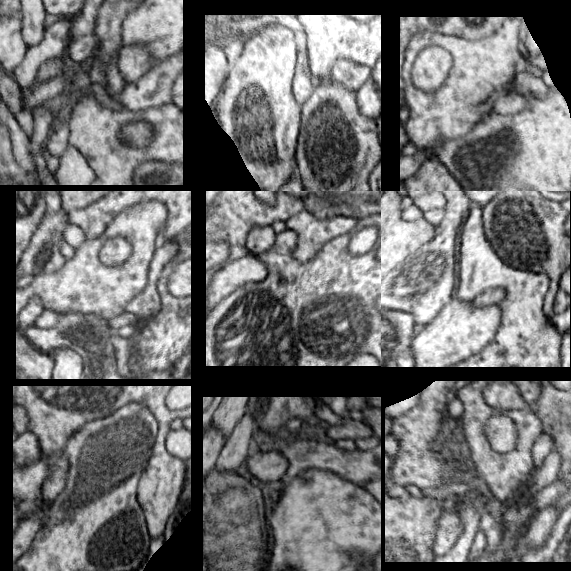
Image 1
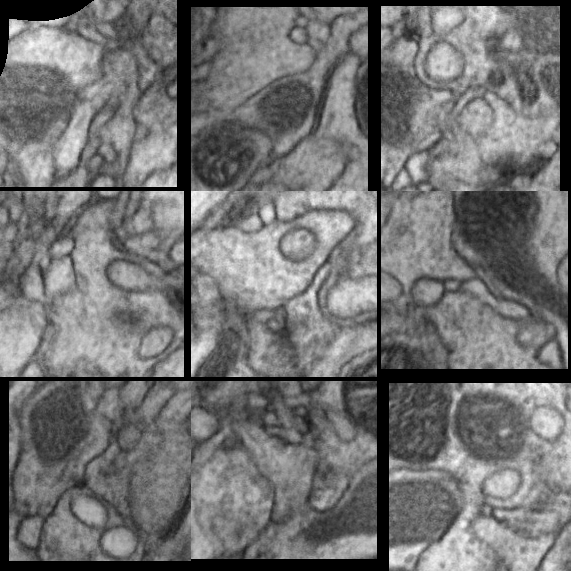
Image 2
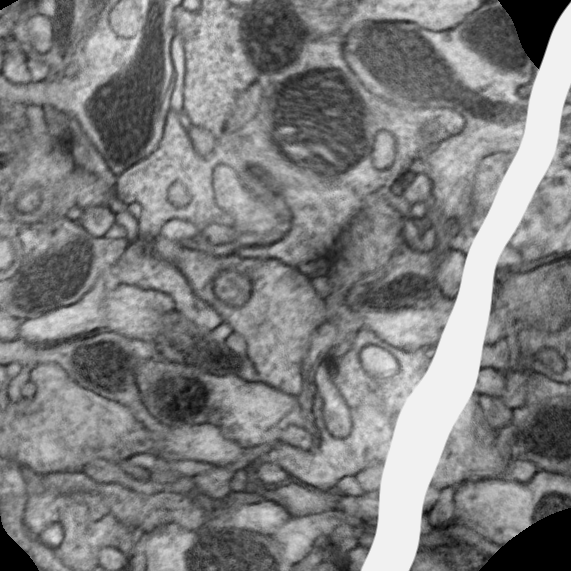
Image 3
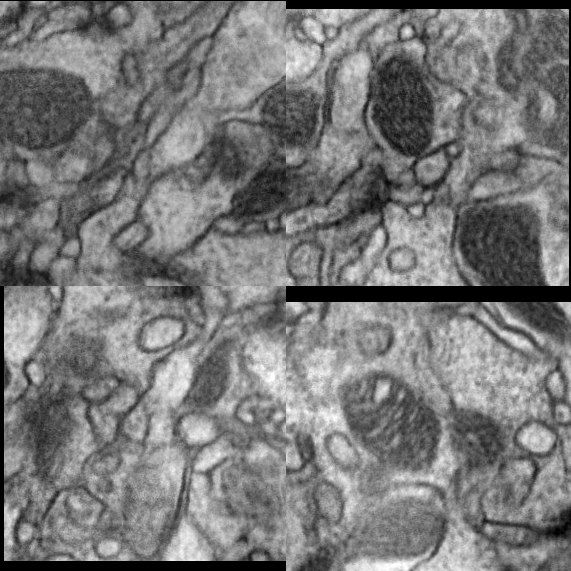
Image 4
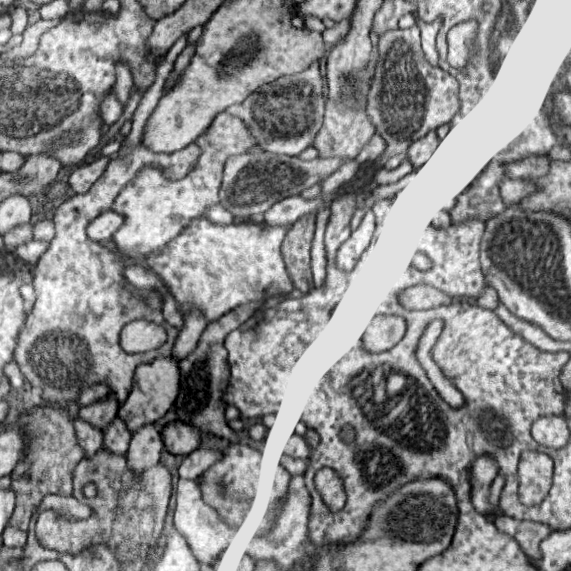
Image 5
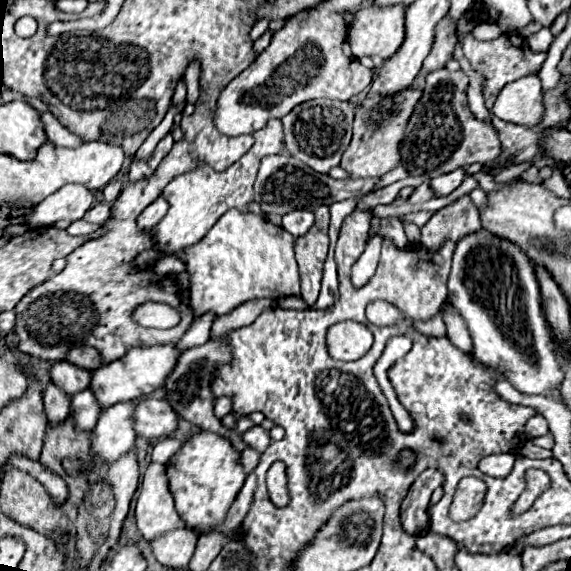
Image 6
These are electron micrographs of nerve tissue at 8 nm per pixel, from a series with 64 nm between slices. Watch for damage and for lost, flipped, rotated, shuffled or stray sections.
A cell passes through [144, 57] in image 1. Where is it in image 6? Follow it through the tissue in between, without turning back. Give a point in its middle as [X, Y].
[150, 217]

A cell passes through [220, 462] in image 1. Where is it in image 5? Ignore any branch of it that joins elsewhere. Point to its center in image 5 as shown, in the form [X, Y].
[146, 448]

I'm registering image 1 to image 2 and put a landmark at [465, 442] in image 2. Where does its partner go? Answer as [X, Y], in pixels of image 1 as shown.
[313, 346]

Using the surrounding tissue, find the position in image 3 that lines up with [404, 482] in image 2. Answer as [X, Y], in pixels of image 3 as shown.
[378, 82]

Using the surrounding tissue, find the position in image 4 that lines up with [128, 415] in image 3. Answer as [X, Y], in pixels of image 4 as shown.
[239, 101]

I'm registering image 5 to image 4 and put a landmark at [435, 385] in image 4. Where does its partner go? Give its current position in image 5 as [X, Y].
[447, 376]

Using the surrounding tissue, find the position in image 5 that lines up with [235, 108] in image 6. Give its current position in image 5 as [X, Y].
[177, 122]

